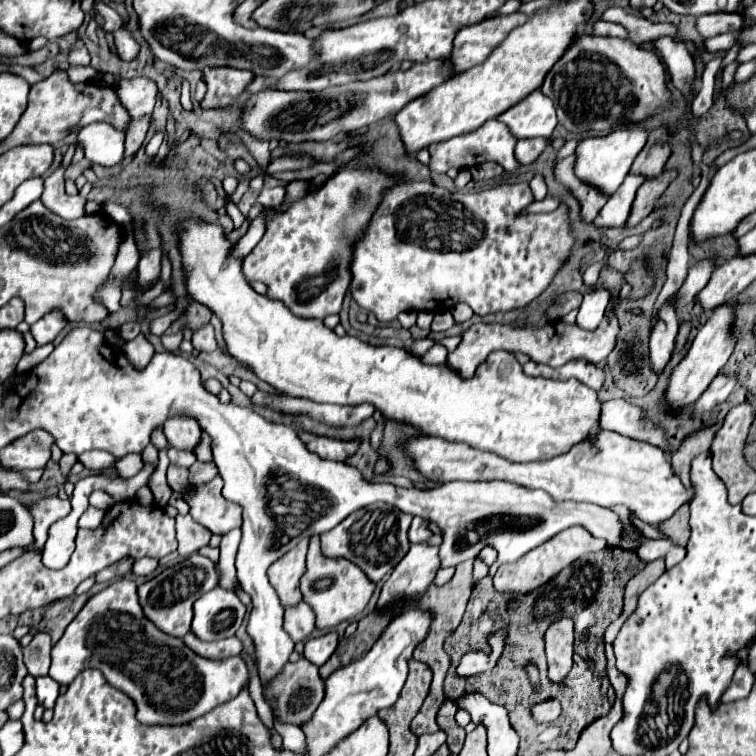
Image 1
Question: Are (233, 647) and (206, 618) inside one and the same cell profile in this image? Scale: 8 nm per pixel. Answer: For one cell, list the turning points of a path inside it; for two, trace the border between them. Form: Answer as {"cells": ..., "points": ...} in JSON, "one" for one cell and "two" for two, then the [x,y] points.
{"cells":"two","points":[[191,631],[195,633],[195,636],[197,636],[197,638],[203,639],[204,641],[222,640],[236,635]]}

